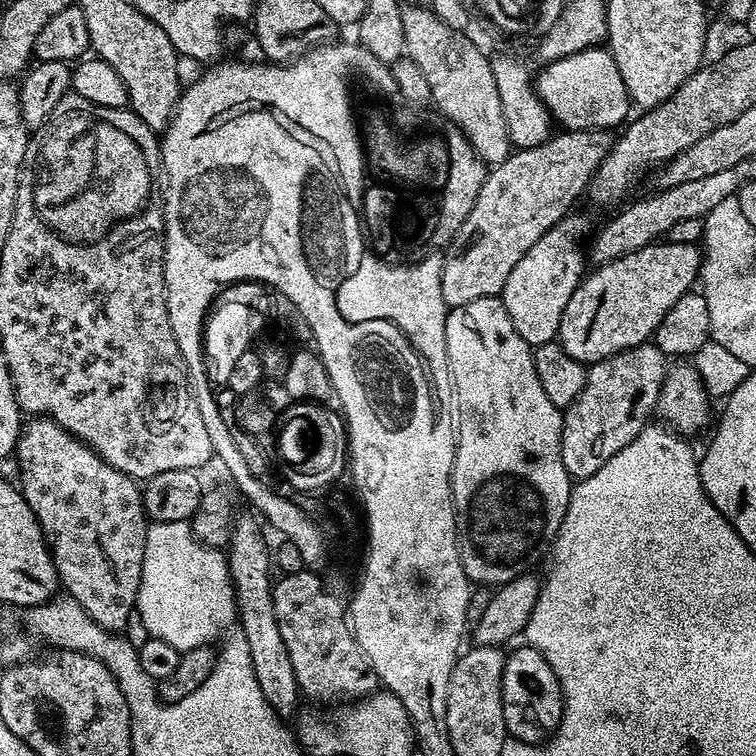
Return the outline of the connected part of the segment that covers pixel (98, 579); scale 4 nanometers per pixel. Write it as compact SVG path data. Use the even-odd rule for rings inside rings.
M47 418L29 419L21 427L14 456L15 459L20 459L21 472L18 487L24 493L30 510L34 510L34 518L38 518L38 526L42 526L44 539L48 541L48 547L52 549L52 561L56 564L56 572L60 576L63 591L76 600L78 606L82 606L82 610L86 610L86 614L90 614L90 618L98 622L98 626L102 626L108 632L123 633L130 614L136 610L138 586L142 582L142 554L146 554L146 530L150 523L148 517L144 515L144 503L140 497L141 485L131 476L122 474L122 470L116 470L114 466L107 464L94 449L82 443L77 436L70 435L62 426L58 426L58 422Z

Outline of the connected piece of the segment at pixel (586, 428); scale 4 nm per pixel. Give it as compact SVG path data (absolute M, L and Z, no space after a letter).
M649 342L622 350L588 368L582 394L578 394L578 398L574 398L574 402L570 402L570 406L562 412L562 466L566 466L569 476L584 480L590 474L602 470L602 466L606 466L606 462L610 462L618 450L632 444L642 429L649 427L651 420L648 419L653 419L669 367L664 353L656 349L655 343Z

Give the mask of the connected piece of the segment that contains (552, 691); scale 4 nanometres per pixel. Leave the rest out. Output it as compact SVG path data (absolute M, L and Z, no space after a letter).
M523 646L510 651L504 658L502 670L502 714L512 740L521 740L530 746L540 746L560 727L566 707L560 689L560 677L554 674L551 660L535 646Z

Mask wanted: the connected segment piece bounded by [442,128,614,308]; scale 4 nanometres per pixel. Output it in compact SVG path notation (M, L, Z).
M598 128L582 132L564 130L561 133L561 136L553 135L533 148L513 151L485 175L474 210L470 210L466 222L462 222L456 237L443 253L442 298L449 308L466 306L466 302L474 302L474 298L500 296L506 286L506 278L510 278L510 270L518 266L522 254L526 254L526 250L530 250L530 246L534 246L546 230L550 230L563 216L569 215L573 211L572 203L587 193L592 175L612 150L613 133Z

